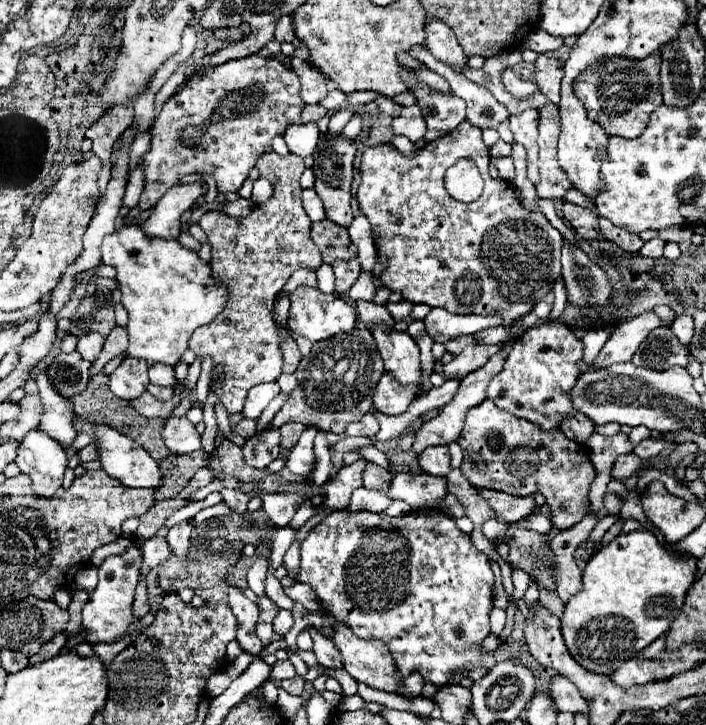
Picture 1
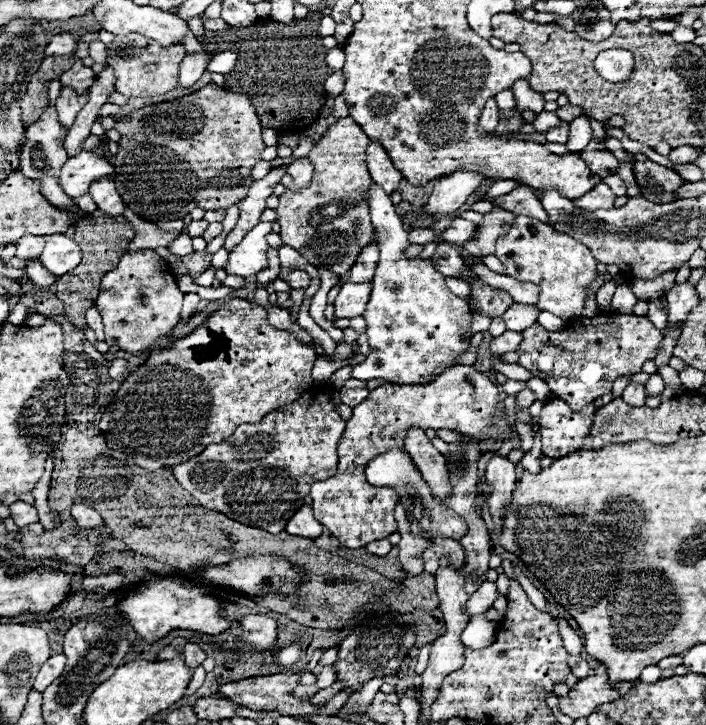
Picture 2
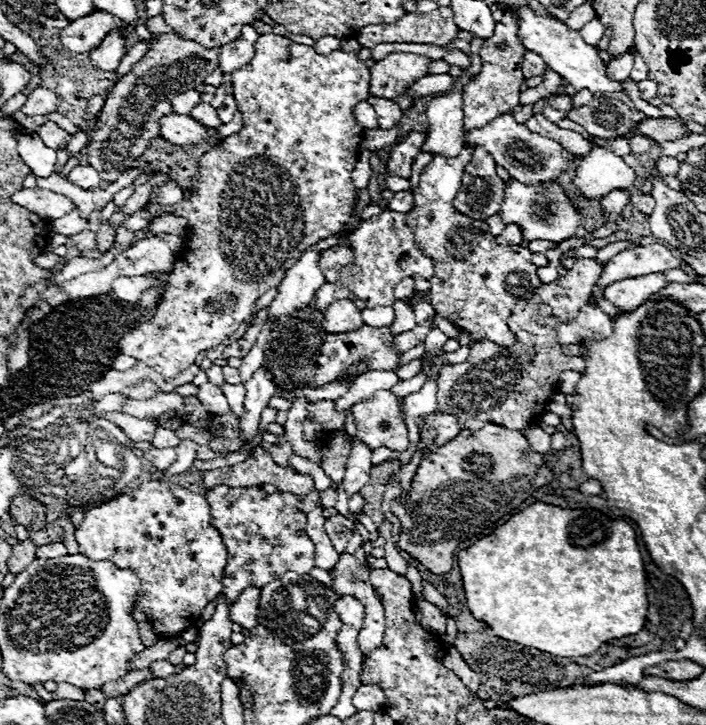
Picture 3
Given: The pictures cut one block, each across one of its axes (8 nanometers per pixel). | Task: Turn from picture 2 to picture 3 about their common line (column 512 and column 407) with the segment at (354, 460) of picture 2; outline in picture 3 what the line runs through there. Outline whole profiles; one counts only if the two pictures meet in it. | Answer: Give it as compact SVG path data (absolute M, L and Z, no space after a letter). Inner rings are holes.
M380 390L368 402L352 406L356 438L370 450L386 446L402 452L408 448L408 430L400 418L398 398L390 390Z

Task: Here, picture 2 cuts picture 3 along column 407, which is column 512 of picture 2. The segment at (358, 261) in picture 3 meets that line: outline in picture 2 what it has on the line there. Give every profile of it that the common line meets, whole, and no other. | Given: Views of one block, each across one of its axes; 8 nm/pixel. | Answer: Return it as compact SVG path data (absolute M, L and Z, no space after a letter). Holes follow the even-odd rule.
M516 216L510 230L498 238L494 256L504 264L508 276L540 286L538 302L534 304L538 310L552 312L564 322L582 316L590 286L598 278L598 262L594 254L572 236L552 230L548 224L536 218Z

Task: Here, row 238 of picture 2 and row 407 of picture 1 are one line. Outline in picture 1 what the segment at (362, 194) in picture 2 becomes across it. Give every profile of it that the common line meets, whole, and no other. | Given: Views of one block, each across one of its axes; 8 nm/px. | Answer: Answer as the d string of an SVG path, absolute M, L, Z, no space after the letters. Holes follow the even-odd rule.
M354 328L350 332L336 334L334 338L316 342L312 352L302 358L296 370L298 386L290 392L282 410L276 412L272 428L280 428L286 422L302 422L324 432L344 434L350 422L360 420L362 414L372 410L374 386L382 374L382 358L368 328Z

